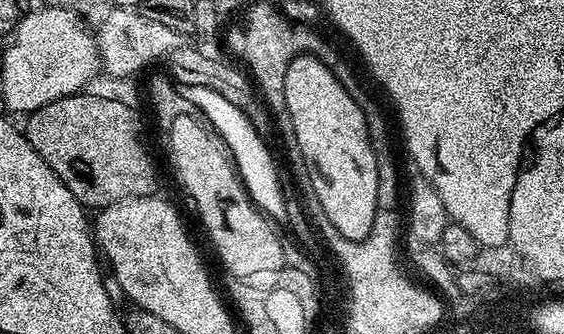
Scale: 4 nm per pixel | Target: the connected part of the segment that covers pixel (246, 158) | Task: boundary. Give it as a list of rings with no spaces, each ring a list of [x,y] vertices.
[[[179,86],[182,96],[185,96],[190,103],[195,104],[208,117],[212,128],[219,134],[221,140],[228,145],[232,160],[239,178],[243,181],[243,187],[252,202],[267,215],[268,219],[274,215],[283,217],[282,199],[285,197],[285,190],[279,183],[279,174],[275,171],[275,162],[267,151],[268,143],[261,135],[254,130],[253,124],[246,118],[246,114],[237,108],[237,104],[229,104],[221,92],[213,92],[213,88],[197,88],[196,86]]]

